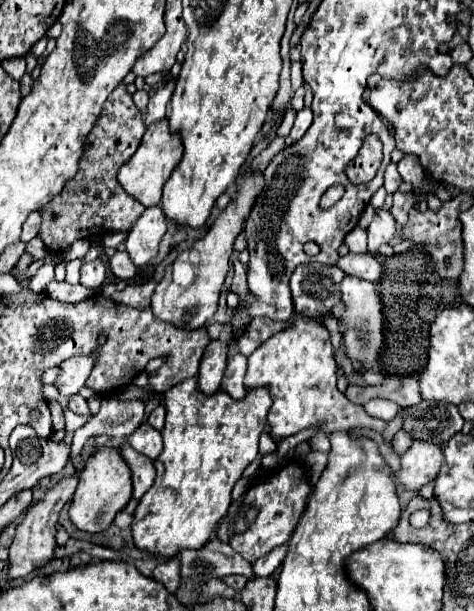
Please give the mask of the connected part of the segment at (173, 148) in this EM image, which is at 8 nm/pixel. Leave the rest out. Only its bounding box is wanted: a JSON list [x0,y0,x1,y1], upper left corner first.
[119,119,183,207]

